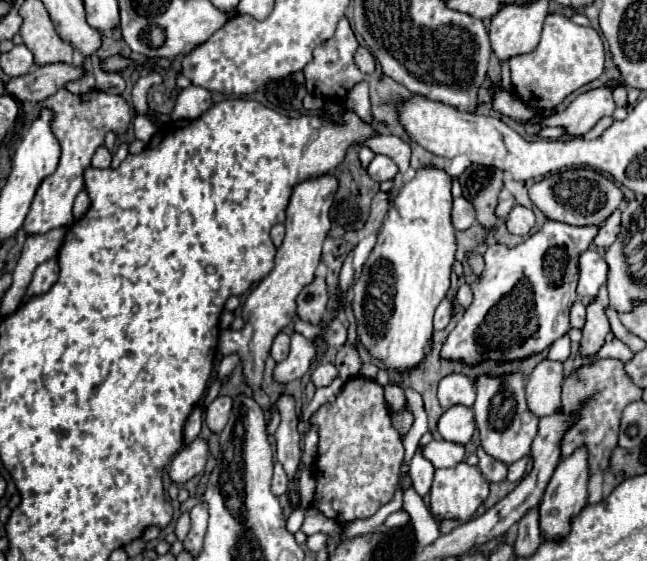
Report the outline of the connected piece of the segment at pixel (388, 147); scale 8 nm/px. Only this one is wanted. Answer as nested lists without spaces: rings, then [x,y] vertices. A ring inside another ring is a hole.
[[[375,134],[375,136],[367,138],[363,142],[363,146],[367,146],[369,150],[373,150],[375,154],[385,154],[385,156],[393,158],[397,162],[401,174],[409,168],[411,148],[409,148],[407,142],[403,142],[397,136],[391,136],[391,134]]]

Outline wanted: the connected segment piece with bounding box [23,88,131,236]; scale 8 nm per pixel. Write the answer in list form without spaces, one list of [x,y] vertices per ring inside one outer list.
[[[59,88],[53,96],[33,104],[25,112],[23,124],[31,124],[39,116],[41,108],[49,108],[53,112],[51,132],[55,134],[55,138],[61,144],[61,160],[59,160],[57,170],[51,176],[43,178],[43,182],[39,184],[39,188],[35,192],[33,206],[31,206],[25,218],[25,224],[23,224],[23,230],[27,232],[27,236],[45,234],[53,228],[73,224],[71,208],[73,208],[77,194],[85,186],[83,174],[91,164],[91,156],[95,154],[95,150],[99,146],[105,144],[107,132],[115,132],[117,136],[123,136],[131,124],[131,108],[125,102],[125,98],[119,94],[107,94],[101,90],[93,90],[87,94],[71,94],[67,88]]]

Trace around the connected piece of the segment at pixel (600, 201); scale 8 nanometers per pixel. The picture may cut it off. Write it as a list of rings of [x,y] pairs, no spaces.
[[[575,168],[547,176],[529,188],[531,202],[549,218],[571,226],[601,226],[621,204],[623,192],[605,176],[589,168]]]

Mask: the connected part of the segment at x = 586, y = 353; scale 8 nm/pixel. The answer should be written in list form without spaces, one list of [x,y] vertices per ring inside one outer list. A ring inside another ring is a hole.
[[[601,288],[601,292],[597,294],[597,300],[587,306],[587,322],[583,328],[583,338],[581,338],[581,348],[579,354],[585,360],[593,360],[599,352],[599,348],[605,344],[605,336],[609,334],[609,320],[603,312],[603,308],[609,306],[609,298],[607,298],[607,288]]]

